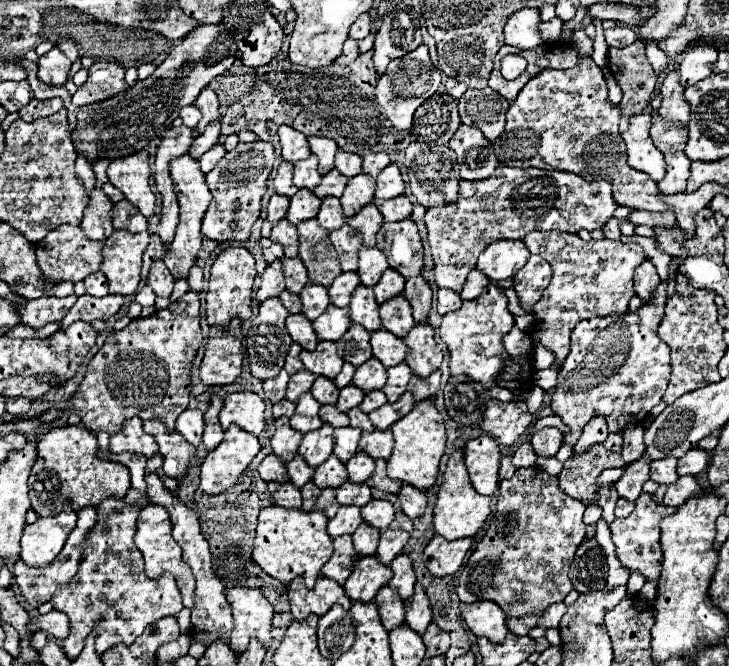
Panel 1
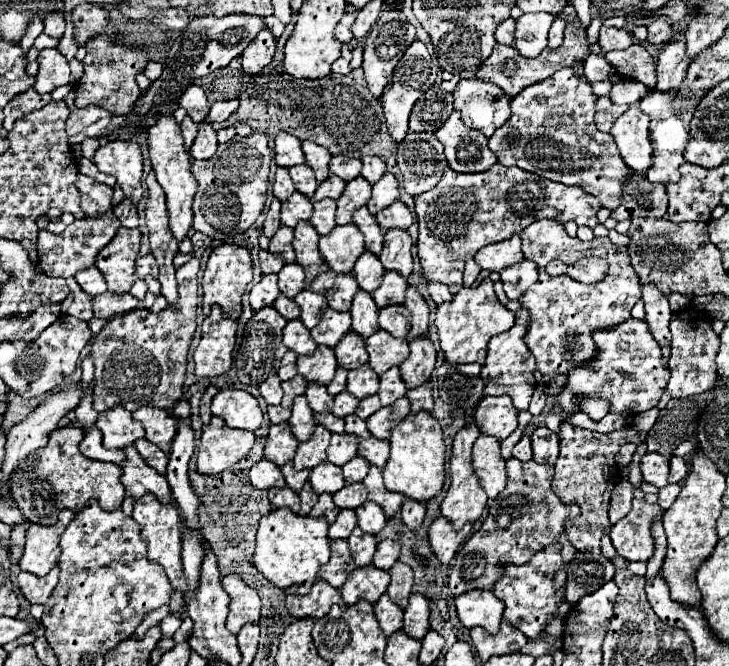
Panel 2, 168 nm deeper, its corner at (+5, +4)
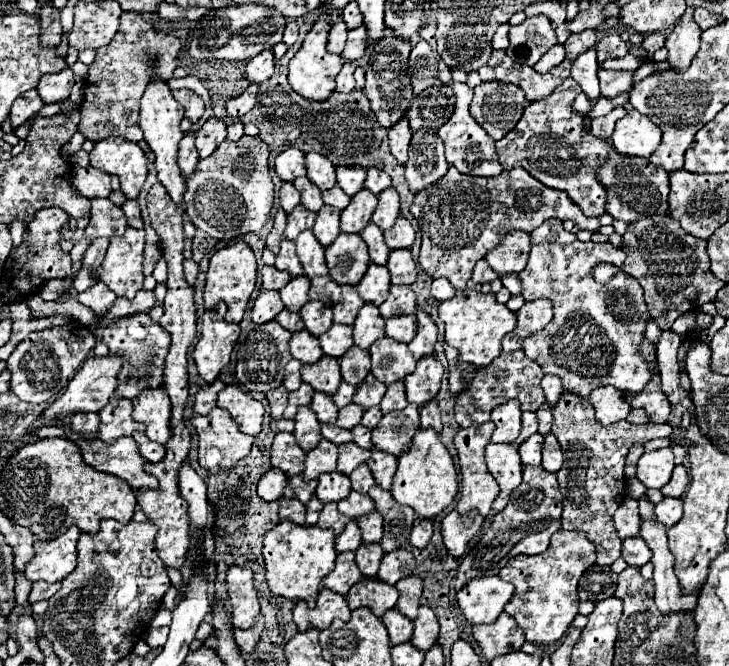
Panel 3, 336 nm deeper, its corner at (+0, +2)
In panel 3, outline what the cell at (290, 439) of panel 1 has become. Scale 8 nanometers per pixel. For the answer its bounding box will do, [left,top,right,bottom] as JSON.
[271,432,305,478]

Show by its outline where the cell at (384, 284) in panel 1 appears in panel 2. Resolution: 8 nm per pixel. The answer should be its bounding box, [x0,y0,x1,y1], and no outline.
[372,272,406,308]

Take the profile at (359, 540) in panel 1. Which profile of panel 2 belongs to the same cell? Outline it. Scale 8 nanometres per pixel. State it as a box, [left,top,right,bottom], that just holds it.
[348,528,376,566]

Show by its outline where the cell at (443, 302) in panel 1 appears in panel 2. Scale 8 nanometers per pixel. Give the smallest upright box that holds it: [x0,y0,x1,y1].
[428,282,452,304]

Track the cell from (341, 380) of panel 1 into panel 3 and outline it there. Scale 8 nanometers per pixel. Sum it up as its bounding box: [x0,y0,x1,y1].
[333,382,357,408]

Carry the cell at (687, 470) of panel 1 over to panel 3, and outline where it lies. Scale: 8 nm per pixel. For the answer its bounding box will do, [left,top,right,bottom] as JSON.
[661,466,689,498]

